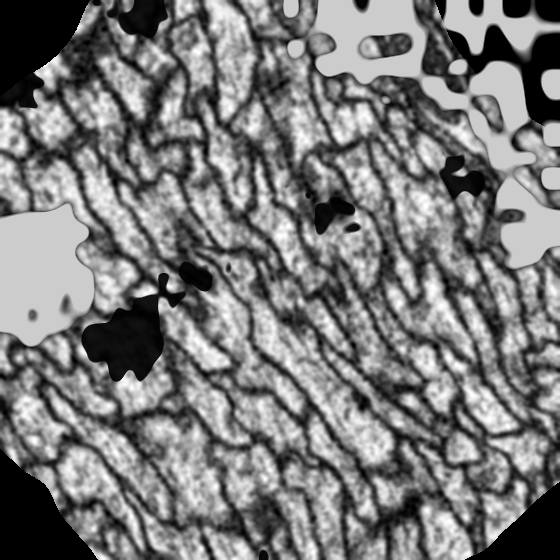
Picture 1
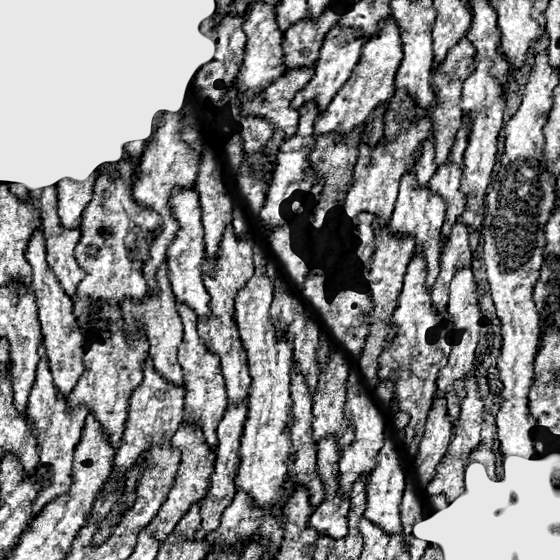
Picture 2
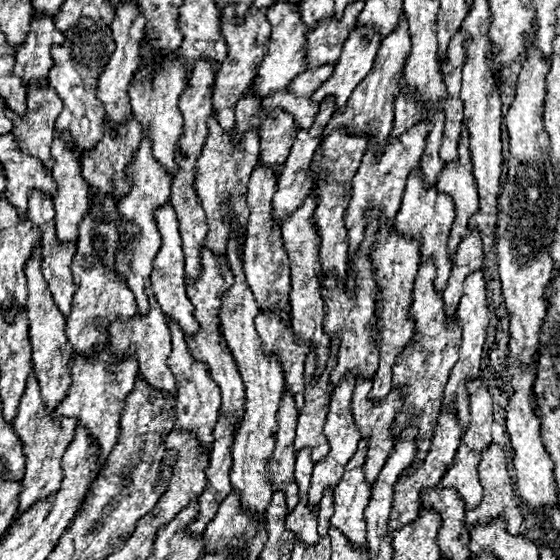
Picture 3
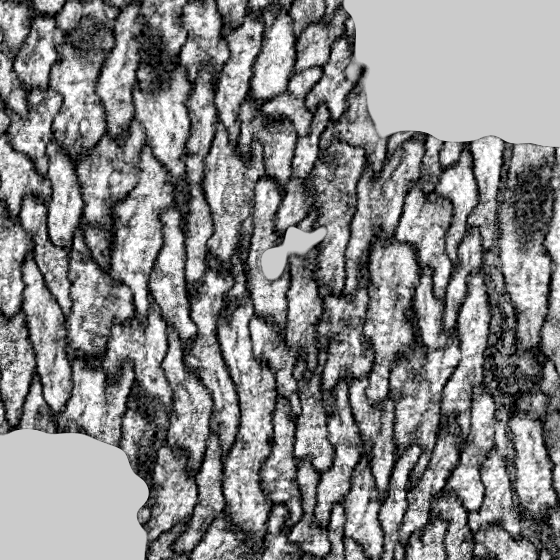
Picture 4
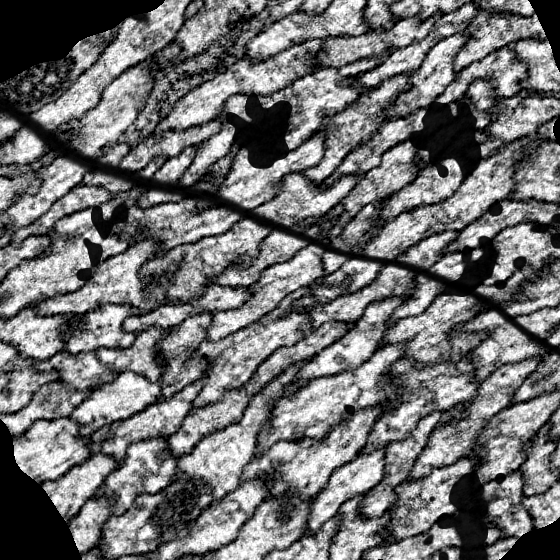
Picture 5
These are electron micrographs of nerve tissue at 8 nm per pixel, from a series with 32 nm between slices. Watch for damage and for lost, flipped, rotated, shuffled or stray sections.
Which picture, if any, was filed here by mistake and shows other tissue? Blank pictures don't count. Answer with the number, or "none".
none

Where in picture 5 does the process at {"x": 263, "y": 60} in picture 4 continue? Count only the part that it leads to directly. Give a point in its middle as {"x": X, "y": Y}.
{"x": 122, "y": 395}

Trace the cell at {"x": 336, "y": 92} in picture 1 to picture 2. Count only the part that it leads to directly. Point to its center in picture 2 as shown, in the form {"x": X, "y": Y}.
{"x": 426, "y": 168}

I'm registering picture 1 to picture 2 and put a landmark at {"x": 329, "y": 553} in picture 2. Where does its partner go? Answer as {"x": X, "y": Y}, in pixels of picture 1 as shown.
{"x": 486, "y": 477}

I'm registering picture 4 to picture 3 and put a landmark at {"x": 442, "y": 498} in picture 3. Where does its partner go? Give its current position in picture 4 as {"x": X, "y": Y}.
{"x": 448, "y": 498}

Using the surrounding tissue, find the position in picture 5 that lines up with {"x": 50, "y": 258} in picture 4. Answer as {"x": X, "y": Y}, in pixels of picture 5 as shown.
{"x": 395, "y": 465}

